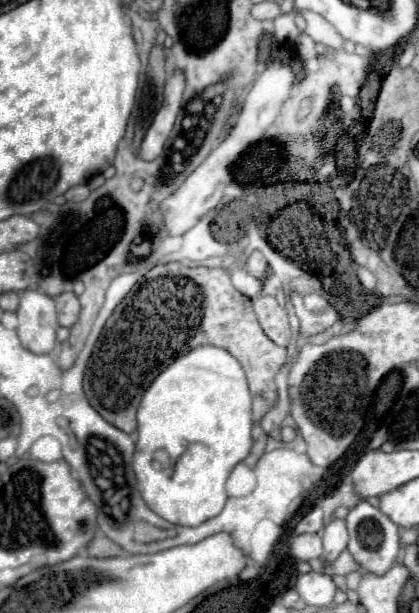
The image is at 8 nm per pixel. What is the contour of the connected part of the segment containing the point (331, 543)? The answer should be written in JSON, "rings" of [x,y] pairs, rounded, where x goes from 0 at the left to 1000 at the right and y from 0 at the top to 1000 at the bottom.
{"rings":[[[790,848],[771,865],[771,914],[795,917],[828,894],[833,871],[823,868],[823,848]]]}

